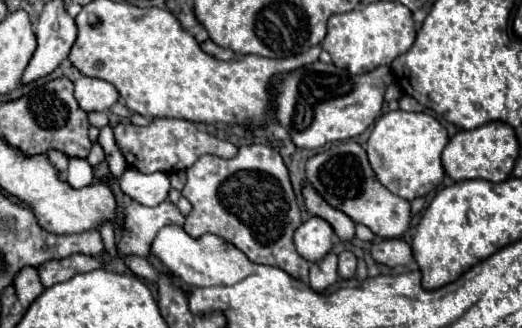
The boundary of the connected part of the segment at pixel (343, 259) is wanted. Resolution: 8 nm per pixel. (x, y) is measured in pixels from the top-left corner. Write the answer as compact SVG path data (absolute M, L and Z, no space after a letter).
M342 251L338 255L338 275L340 279L352 279L356 273L356 257L352 251Z

